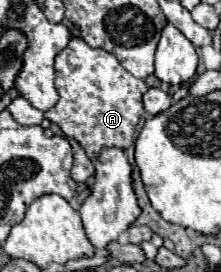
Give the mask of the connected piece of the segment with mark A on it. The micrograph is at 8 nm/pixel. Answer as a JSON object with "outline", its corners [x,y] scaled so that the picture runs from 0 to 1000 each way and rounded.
{"outline":[[[330,132],[312,169],[249,206],[249,265],[267,375],[204,412],[213,441],[249,449],[303,507],[339,507],[412,588],[448,574],[466,537],[584,544],[602,529],[620,456],[656,419],[638,353],[665,316],[647,294],[575,265],[511,199],[412,176]]]}

